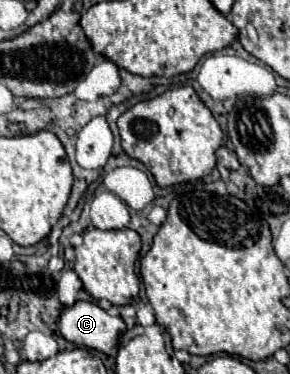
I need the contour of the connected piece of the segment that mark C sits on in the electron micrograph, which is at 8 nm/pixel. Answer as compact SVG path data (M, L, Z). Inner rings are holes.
M77 301L73 307L63 309L57 325L67 341L109 357L117 355L119 339L125 333L121 317L111 317L97 303L89 301Z

